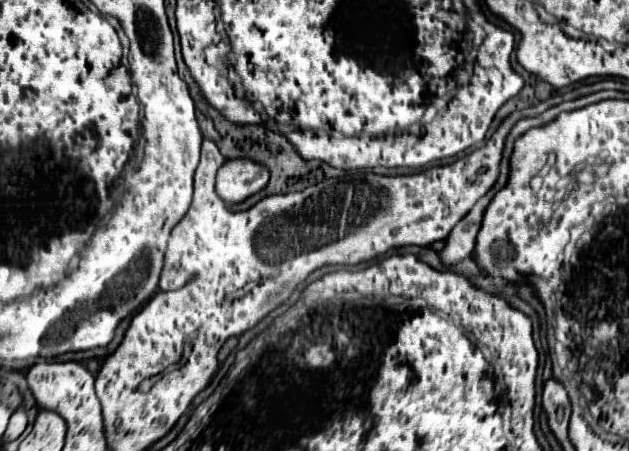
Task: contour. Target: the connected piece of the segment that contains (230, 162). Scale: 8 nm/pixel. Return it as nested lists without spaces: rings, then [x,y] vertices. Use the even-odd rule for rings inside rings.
[[[227,159],[217,173],[217,193],[225,203],[241,203],[269,181],[265,165],[253,159]]]

